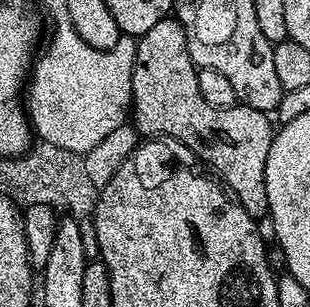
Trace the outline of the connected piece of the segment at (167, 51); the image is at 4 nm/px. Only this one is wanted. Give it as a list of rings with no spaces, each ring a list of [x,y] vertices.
[[[173,16],[164,18],[152,31],[137,38],[136,59],[134,60],[134,74],[132,75],[132,124],[143,138],[171,137],[184,143],[199,157],[221,180],[227,189],[233,193],[235,199],[256,219],[262,219],[270,212],[268,207],[268,187],[264,167],[268,163],[268,151],[274,142],[275,126],[270,126],[270,117],[244,104],[236,104],[225,109],[212,107],[212,103],[204,100],[200,95],[198,69],[194,60],[190,58],[188,37],[184,27]]]

